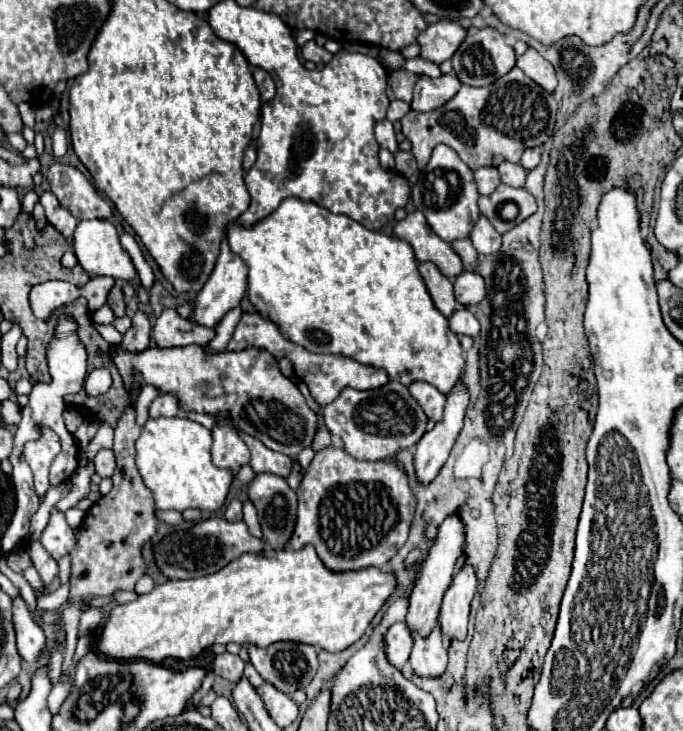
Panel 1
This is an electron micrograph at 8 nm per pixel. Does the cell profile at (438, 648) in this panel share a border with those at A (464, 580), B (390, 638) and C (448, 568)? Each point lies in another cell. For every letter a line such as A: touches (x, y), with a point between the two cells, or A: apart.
A: touches (442, 637)
B: touches (409, 653)
C: touches (428, 635)

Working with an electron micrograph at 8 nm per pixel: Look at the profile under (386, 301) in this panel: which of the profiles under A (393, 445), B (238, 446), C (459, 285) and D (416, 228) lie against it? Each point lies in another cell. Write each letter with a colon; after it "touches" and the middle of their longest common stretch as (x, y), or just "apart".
A: touches (399, 382)
B: apart
C: apart
D: touches (408, 244)

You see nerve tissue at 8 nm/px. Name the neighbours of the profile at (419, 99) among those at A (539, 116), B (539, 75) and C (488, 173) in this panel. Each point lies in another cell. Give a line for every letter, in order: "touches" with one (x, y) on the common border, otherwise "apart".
A: touches (438, 107)
B: apart
C: apart

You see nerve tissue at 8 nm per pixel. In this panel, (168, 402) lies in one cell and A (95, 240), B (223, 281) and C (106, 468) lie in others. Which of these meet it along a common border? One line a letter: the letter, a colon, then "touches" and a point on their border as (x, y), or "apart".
A: apart
B: apart
C: apart

